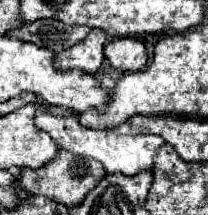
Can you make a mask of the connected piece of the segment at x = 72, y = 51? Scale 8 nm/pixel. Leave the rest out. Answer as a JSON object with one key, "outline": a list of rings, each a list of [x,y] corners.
{"outline":[[[92,30],[84,42],[78,42],[76,46],[70,46],[68,50],[62,50],[54,54],[54,66],[58,70],[82,70],[88,74],[96,74],[104,60],[104,42],[108,34],[104,30]]]}

